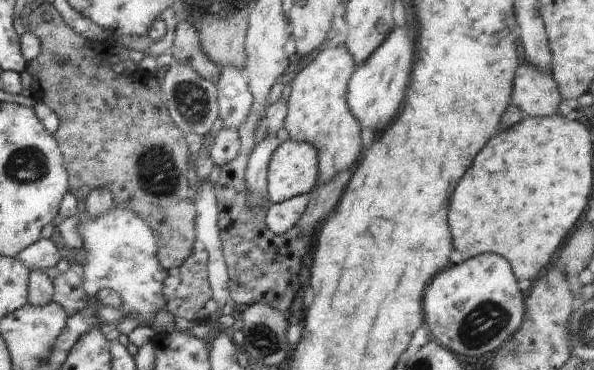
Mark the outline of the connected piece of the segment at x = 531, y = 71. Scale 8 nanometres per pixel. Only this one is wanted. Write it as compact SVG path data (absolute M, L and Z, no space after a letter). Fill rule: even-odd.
M527 59L520 63L513 83L512 103L531 117L557 114L562 97L554 77L547 70L527 62Z

